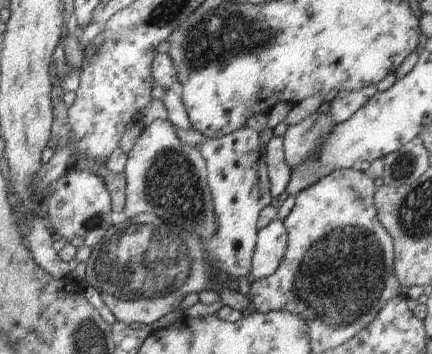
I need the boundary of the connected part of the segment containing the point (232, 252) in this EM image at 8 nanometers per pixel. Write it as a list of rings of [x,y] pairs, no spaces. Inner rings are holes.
[[[245,126],[223,137],[207,138],[196,147],[207,165],[207,181],[217,217],[217,233],[205,243],[205,252],[209,253],[212,266],[232,279],[250,277],[259,213],[272,200],[270,181],[265,175],[265,146],[259,134]]]

